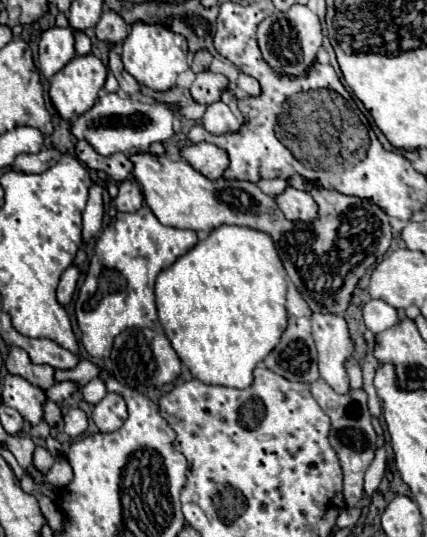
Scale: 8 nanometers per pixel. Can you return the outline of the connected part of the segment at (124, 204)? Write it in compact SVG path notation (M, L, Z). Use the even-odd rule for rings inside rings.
M124 180L118 190L118 198L112 202L120 212L136 212L144 204L142 190L136 180Z

